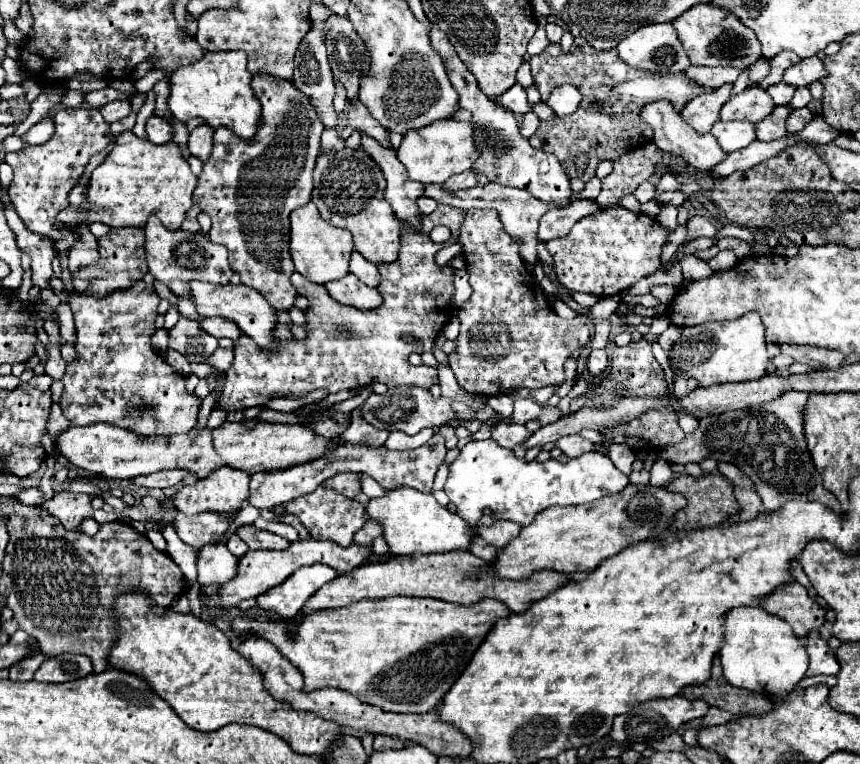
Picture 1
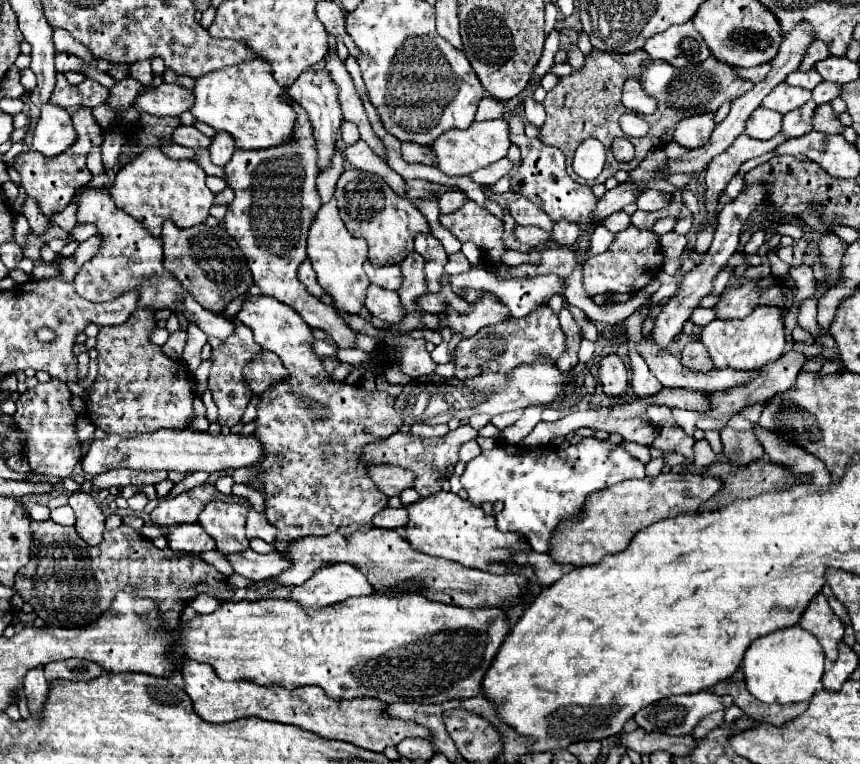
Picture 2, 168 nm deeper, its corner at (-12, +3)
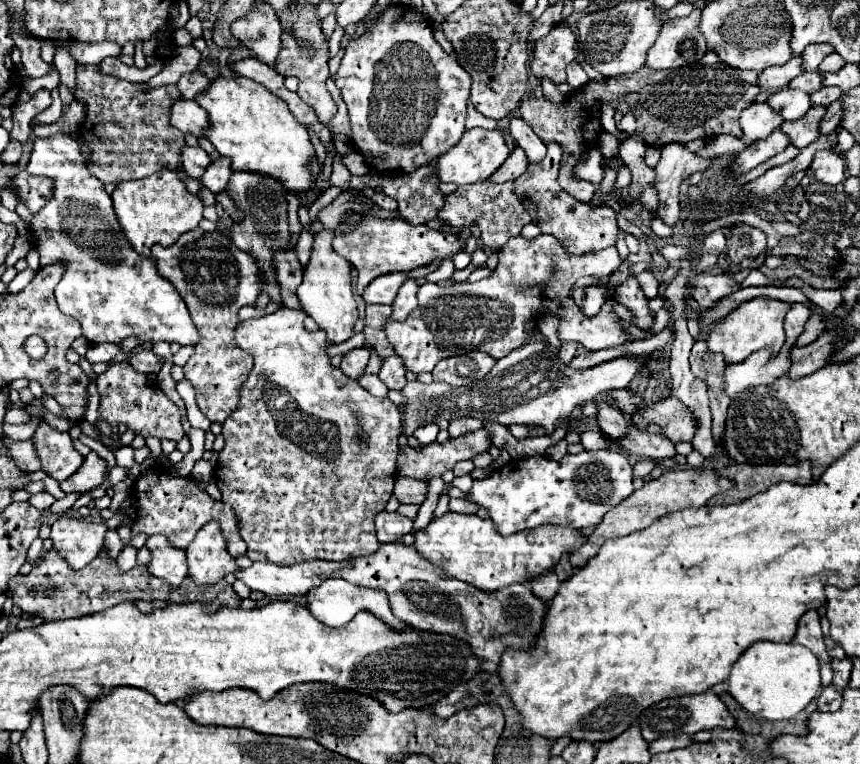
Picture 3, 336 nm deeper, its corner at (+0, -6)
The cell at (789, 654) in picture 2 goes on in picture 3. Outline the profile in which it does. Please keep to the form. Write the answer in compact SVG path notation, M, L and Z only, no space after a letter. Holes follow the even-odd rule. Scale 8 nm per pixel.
M755 642L733 664L727 692L753 716L763 720L789 720L799 714L819 692L819 664L815 654L795 642Z

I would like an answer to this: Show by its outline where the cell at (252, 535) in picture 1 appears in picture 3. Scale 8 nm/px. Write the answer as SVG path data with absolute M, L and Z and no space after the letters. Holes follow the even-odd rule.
M155 468L141 478L135 480L133 484L133 494L135 494L135 510L137 510L137 520L131 528L133 534L163 534L173 548L187 550L189 542L195 538L195 534L209 524L211 520L219 524L223 538L227 542L227 552L237 558L247 554L247 544L239 536L239 528L235 528L235 512L227 508L223 502L215 502L205 490L201 490L191 476L169 476L171 472L167 468Z

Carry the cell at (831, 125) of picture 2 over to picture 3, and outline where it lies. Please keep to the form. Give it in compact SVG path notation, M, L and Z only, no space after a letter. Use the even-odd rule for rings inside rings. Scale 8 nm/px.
M835 100L833 104L827 106L827 116L823 116L823 124L821 124L821 134L831 134L843 118L843 102Z

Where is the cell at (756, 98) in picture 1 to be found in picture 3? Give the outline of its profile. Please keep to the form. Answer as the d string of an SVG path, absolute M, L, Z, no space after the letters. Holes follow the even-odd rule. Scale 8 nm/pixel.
M783 88L767 98L771 108L779 110L785 120L799 120L807 114L807 110L813 106L809 100L809 94L803 90L791 90Z

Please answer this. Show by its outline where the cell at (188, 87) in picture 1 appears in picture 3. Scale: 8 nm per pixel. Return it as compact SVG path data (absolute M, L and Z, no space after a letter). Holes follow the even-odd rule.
M217 78L209 90L195 100L209 112L211 128L205 132L207 140L217 152L231 160L231 168L237 172L255 172L275 178L287 192L307 194L313 192L313 174L309 164L315 160L315 148L311 144L307 128L299 124L287 102L271 94L263 84L239 78Z

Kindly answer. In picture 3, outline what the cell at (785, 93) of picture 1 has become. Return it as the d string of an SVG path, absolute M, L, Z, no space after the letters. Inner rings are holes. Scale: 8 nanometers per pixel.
M805 72L803 76L797 76L795 80L791 80L789 88L799 88L799 90L811 94L811 92L823 88L823 76L819 72Z

